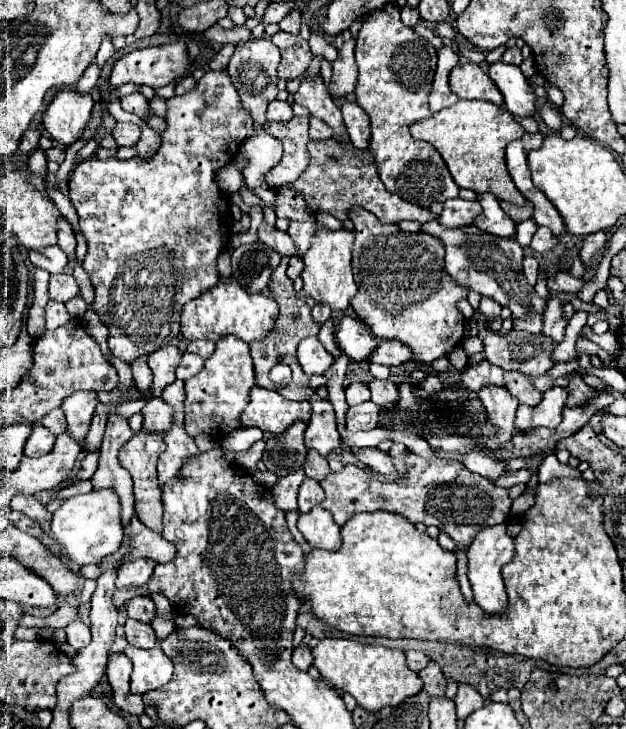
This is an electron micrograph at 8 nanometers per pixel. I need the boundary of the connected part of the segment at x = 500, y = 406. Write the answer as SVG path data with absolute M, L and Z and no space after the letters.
M496 385L482 387L478 391L478 397L484 403L490 425L494 427L494 441L498 441L498 445L506 445L506 441L518 433L514 427L518 399L512 397L504 387Z

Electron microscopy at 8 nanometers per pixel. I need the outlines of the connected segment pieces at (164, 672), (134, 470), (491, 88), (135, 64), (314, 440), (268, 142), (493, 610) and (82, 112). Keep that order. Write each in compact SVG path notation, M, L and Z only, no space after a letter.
M128 645L124 653L132 659L134 671L130 677L132 693L146 693L158 689L172 679L172 661L162 653L160 647L138 649Z
M138 431L130 437L130 441L126 441L126 445L122 445L118 459L120 465L130 473L132 483L134 483L134 497L136 497L136 517L150 529L154 531L162 531L162 499L160 499L160 487L156 481L156 461L158 455L164 449L164 441L160 437L160 433L152 433L152 431Z
M460 63L450 73L450 89L460 99L484 99L494 105L502 105L504 97L494 81L478 65Z
M170 43L170 45L158 45L158 47L144 47L136 49L132 53L126 53L122 59L116 61L112 75L110 75L110 85L118 87L124 83L134 83L134 85L148 85L152 89L164 87L176 79L180 79L186 69L190 67L186 45L184 43Z
M312 395L308 401L312 405L312 417L304 433L304 443L308 449L316 449L322 457L328 457L342 443L336 431L334 407L318 395Z
M258 133L242 143L240 155L244 159L242 175L248 189L266 189L266 173L282 159L282 143L268 133Z
M498 525L498 527L488 527L486 531L482 529L470 549L468 549L468 579L474 591L474 601L476 605L488 613L488 615L500 615L506 611L508 607L508 595L502 583L502 575L500 569L514 557L514 539L506 533L506 525Z
M72 89L60 91L44 113L44 127L62 145L72 145L84 133L92 115L92 97Z

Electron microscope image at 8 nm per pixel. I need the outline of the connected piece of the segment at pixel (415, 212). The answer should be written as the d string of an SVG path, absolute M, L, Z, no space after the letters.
M324 139L324 141L308 141L308 153L310 153L310 165L304 169L302 177L298 181L292 181L290 185L280 185L280 189L274 191L280 193L282 189L288 187L296 189L306 199L312 213L324 211L340 221L346 221L348 209L360 205L366 211L374 213L382 223L396 223L402 219L416 219L424 223L430 219L438 219L436 215L428 213L428 209L414 203L406 203L396 193L390 193L380 181L374 159L368 151L360 151L350 143L338 145L336 139Z

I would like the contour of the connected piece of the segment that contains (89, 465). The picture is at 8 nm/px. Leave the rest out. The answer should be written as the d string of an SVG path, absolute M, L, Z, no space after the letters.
M96 453L86 455L84 461L82 461L82 467L80 467L78 475L76 475L76 479L90 479L94 475L94 471L96 471L96 459L98 459Z

